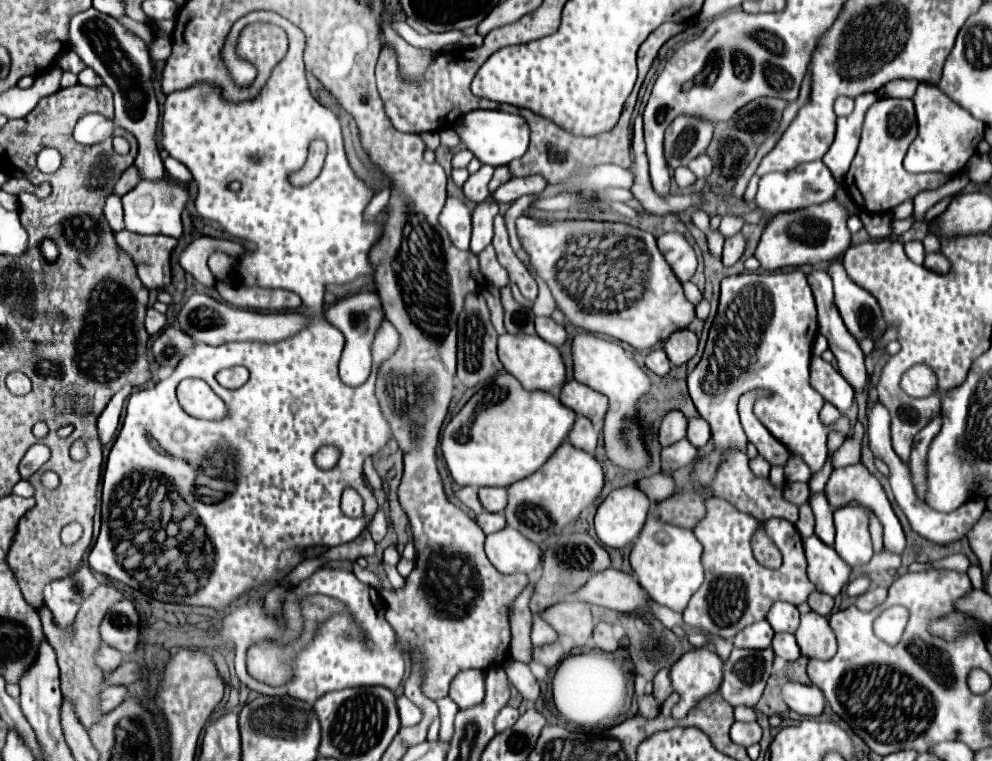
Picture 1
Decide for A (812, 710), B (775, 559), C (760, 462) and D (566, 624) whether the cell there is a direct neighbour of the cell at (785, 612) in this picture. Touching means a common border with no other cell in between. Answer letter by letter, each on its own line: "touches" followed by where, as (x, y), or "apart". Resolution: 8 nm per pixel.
A: apart
B: apart
C: apart
D: apart

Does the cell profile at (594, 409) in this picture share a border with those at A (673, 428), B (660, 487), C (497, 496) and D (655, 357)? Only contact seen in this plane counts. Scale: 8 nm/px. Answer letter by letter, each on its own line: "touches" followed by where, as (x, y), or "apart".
A: apart
B: apart
C: apart
D: apart

